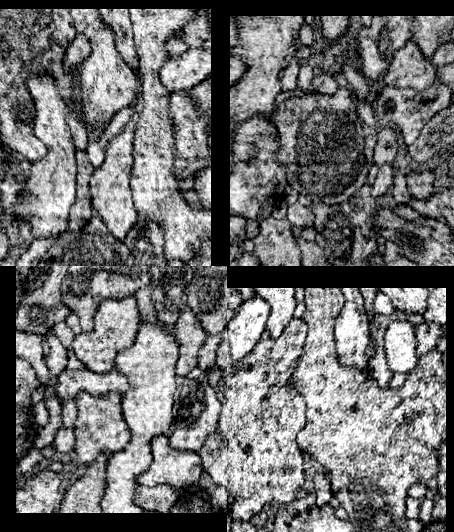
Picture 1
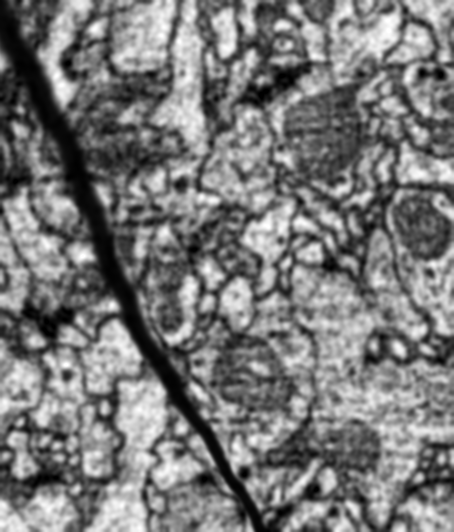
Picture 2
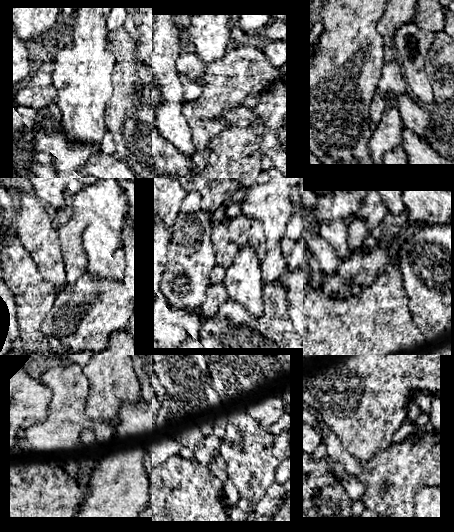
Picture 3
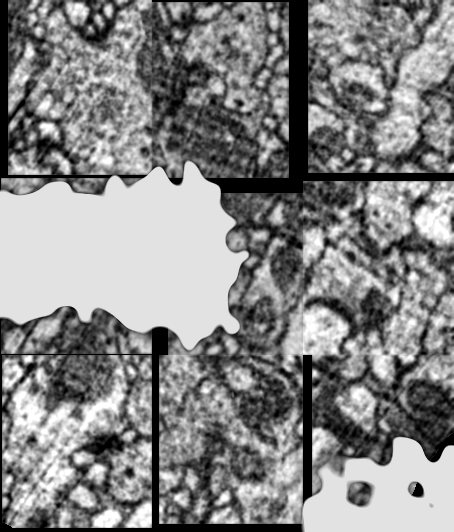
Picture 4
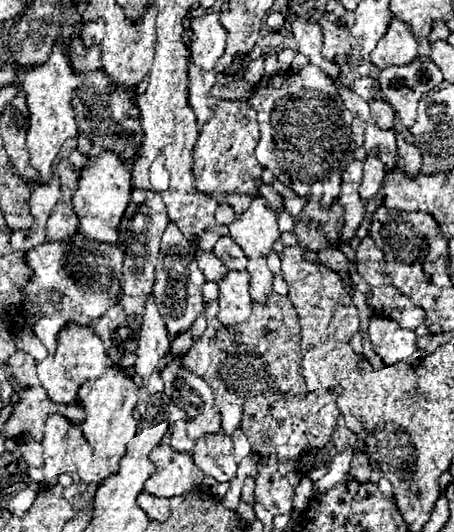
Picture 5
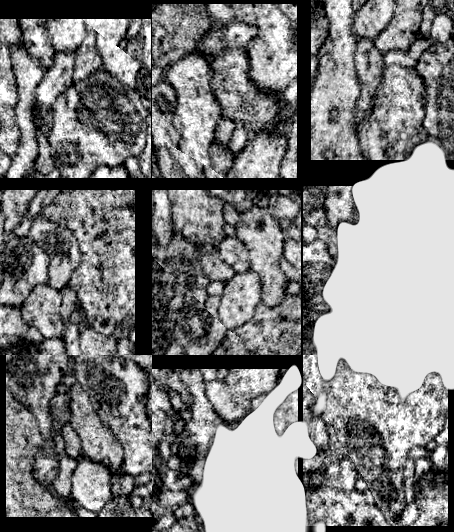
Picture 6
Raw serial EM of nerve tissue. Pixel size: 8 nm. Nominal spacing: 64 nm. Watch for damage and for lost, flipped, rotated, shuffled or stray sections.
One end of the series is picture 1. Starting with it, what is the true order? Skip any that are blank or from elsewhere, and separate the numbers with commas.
1, 6, 5, 2, 3, 4

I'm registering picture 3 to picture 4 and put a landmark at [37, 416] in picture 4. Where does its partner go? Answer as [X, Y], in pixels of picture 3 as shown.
[358, 45]

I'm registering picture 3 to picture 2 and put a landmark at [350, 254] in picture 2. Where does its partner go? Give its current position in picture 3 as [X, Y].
[356, 281]

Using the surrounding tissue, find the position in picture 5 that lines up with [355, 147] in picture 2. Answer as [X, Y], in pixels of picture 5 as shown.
[340, 153]

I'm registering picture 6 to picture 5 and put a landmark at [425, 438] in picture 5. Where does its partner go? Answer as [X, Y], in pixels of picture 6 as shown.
[390, 428]

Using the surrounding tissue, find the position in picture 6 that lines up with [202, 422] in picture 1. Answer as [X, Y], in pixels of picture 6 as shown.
[30, 282]

